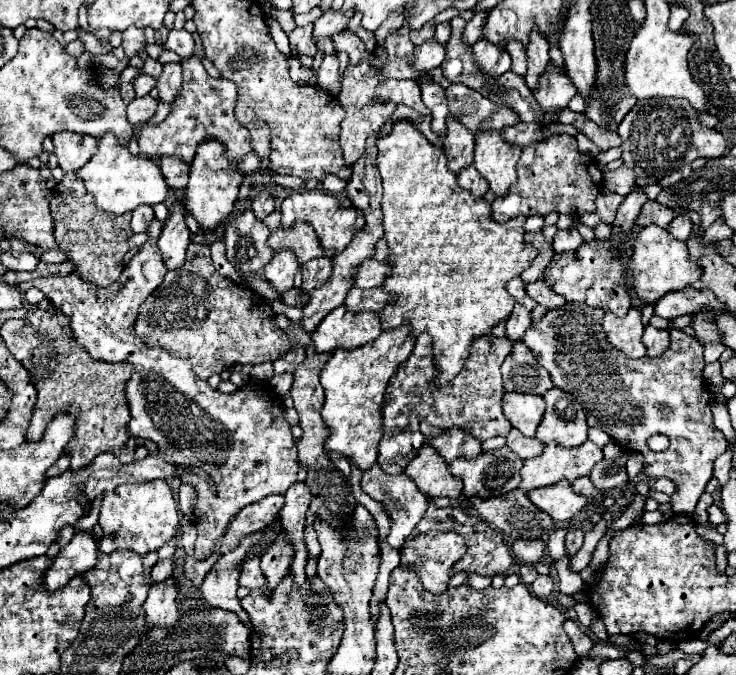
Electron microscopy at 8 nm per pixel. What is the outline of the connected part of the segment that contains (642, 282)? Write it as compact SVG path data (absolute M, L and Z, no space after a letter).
M646 226L634 240L634 254L630 258L630 268L634 276L634 290L644 302L656 302L666 292L676 292L692 286L702 276L702 266L690 260L686 242L676 240L668 230L660 226Z

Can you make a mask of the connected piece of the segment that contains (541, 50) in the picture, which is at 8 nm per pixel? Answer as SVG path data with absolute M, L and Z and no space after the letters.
M532 28L530 32L530 42L526 44L526 58L528 58L528 74L526 74L526 86L528 88L536 88L538 78L542 76L546 64L550 62L548 56L548 40L540 34L538 28Z

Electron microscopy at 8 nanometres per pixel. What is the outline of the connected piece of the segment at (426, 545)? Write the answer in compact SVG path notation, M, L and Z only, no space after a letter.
M432 530L432 532L414 532L406 544L400 548L402 568L410 568L416 572L422 586L432 594L442 594L448 590L448 582L452 576L452 566L466 554L466 542L460 534L448 530Z

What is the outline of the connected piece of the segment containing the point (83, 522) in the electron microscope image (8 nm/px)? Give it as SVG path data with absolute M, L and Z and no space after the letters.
M96 498L92 503L92 510L89 517L81 518L76 524L75 528L78 531L91 531L93 527L98 523L98 515L103 498Z

